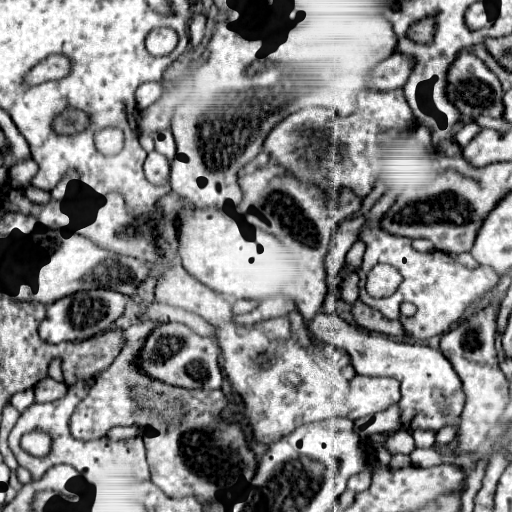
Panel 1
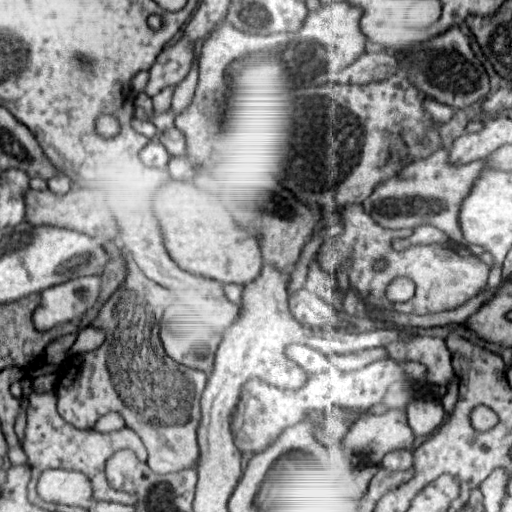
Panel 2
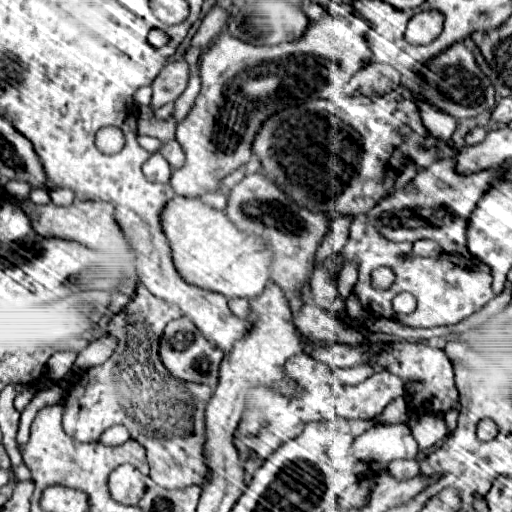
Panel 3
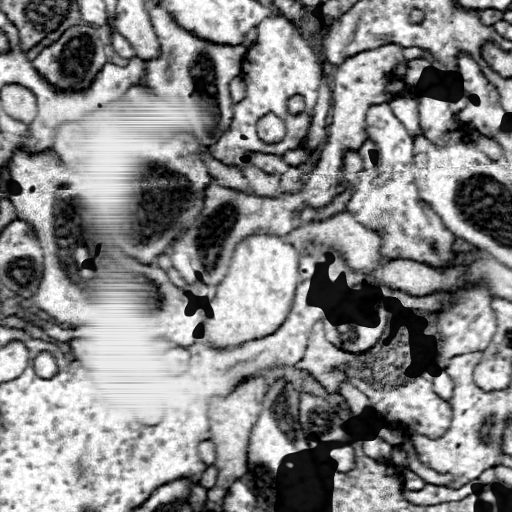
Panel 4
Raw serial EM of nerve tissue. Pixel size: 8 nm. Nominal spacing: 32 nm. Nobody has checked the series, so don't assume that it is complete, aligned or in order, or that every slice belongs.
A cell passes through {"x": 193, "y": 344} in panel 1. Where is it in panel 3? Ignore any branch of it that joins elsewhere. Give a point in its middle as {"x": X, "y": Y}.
{"x": 185, "y": 351}

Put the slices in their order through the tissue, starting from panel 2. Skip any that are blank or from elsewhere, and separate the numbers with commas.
2, 3, 4, 1

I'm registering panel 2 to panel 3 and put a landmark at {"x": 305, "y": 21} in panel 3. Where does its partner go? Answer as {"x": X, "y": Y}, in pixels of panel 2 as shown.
{"x": 303, "y": 8}

